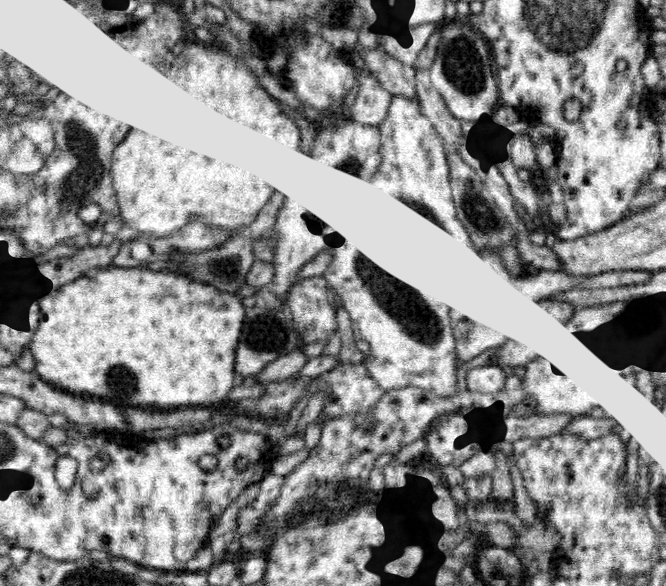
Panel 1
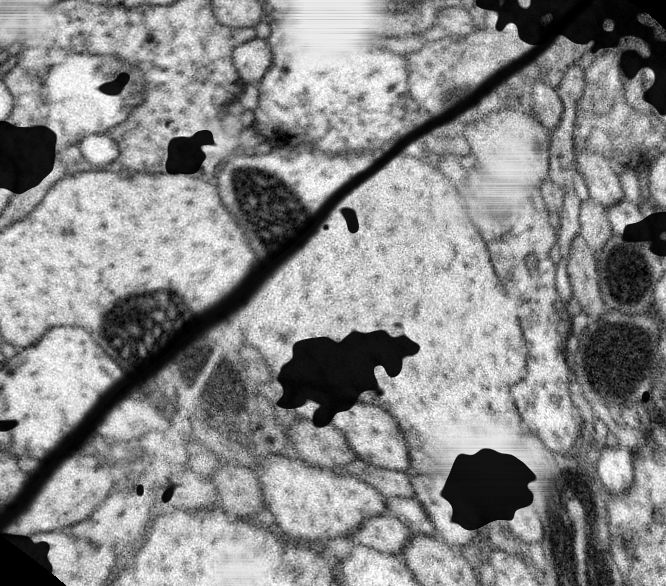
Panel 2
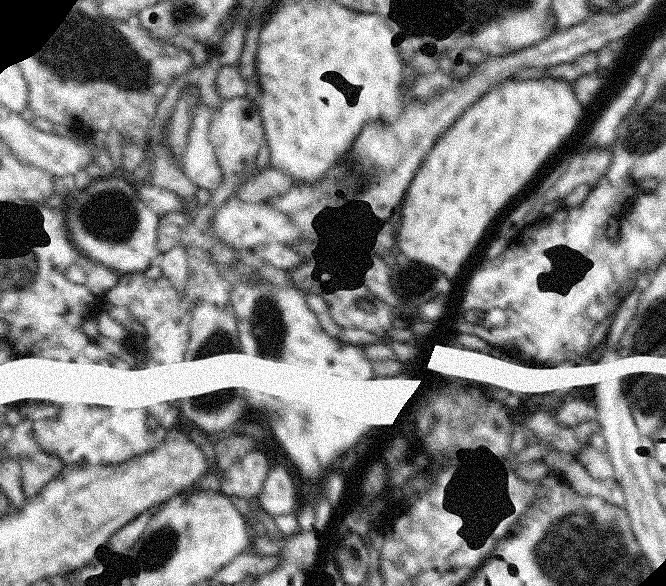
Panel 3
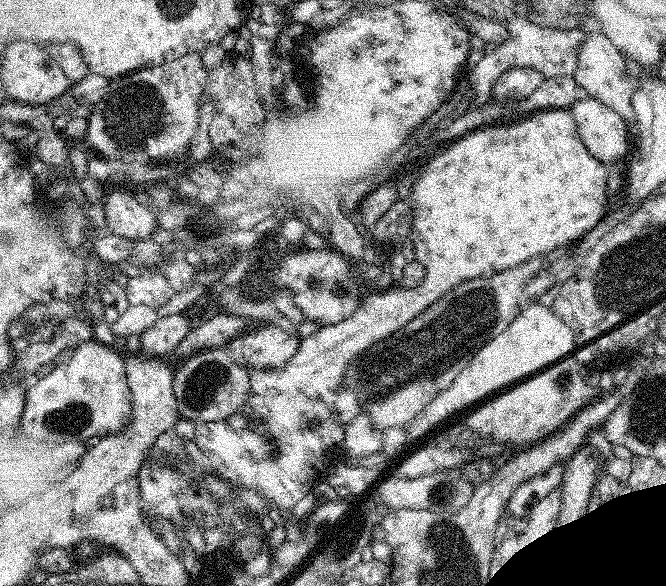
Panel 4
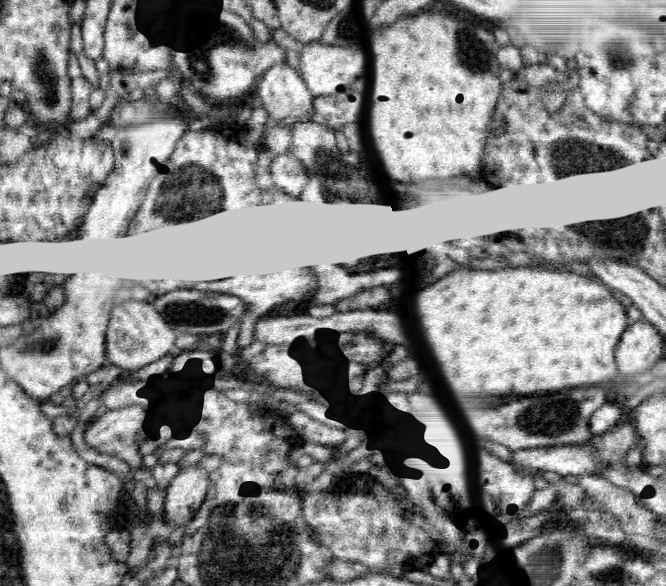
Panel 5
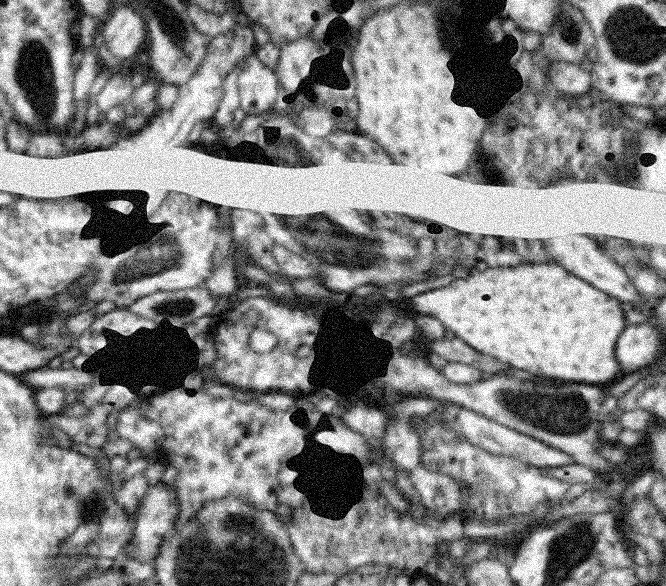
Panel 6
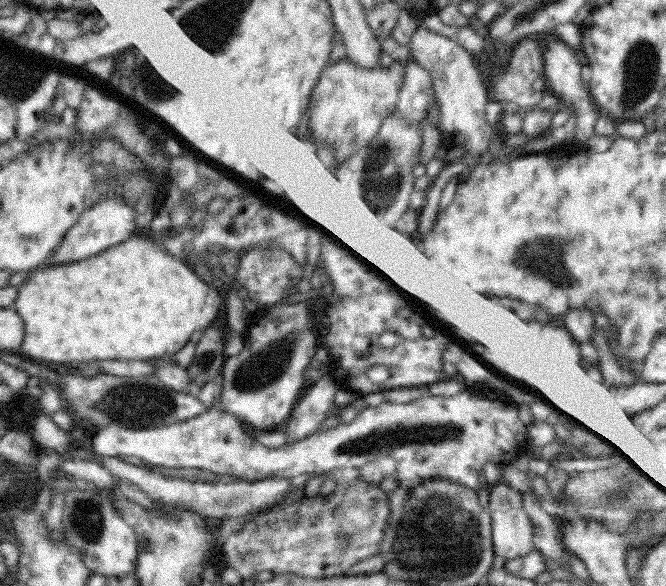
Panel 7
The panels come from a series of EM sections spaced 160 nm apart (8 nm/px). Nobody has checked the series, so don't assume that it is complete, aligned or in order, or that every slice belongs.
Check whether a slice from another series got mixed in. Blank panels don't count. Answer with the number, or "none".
2

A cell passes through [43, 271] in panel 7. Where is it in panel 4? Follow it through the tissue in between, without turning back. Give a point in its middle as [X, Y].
[486, 206]

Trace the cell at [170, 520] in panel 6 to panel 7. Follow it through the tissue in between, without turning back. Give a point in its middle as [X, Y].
[512, 532]

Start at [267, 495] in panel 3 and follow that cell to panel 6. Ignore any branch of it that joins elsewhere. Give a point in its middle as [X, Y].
[77, 379]

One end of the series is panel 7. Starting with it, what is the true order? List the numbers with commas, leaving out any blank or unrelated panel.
7, 6, 5, 4, 3, 1

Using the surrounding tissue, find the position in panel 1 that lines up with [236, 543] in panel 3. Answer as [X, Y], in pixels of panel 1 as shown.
[562, 394]

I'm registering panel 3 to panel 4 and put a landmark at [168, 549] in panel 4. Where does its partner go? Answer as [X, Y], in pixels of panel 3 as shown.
[61, 426]

